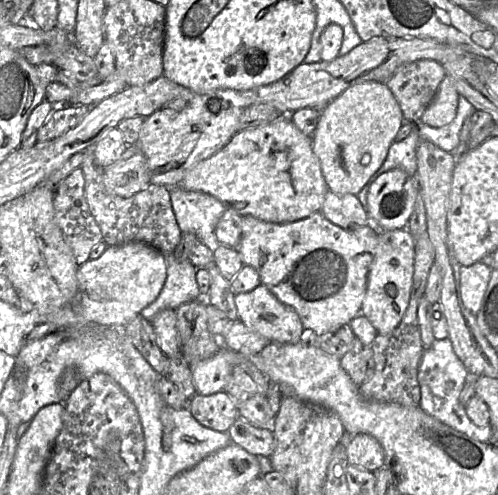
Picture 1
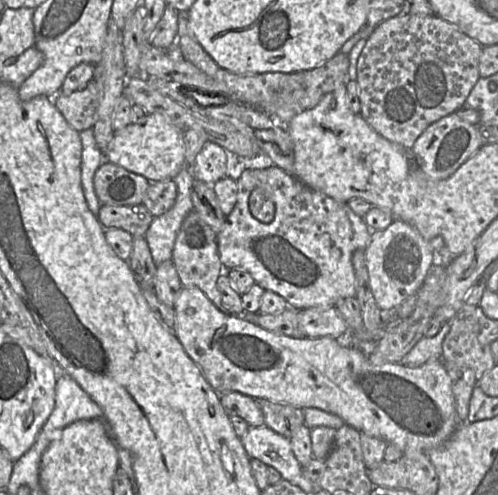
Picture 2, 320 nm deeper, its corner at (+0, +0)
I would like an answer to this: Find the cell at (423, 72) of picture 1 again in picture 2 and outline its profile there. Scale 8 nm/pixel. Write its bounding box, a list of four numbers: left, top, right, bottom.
[356,15,482,149]

